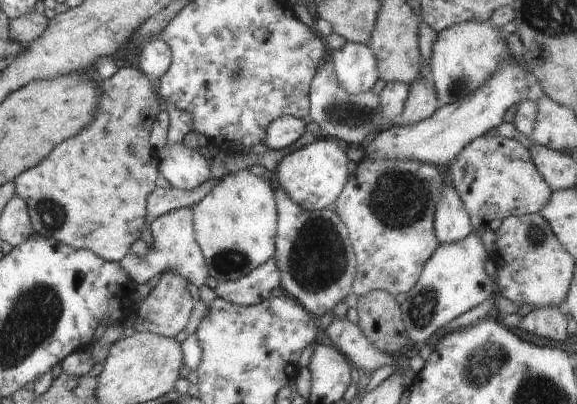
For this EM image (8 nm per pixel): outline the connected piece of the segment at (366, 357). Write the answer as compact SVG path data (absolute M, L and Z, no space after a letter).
M335 317L325 330L327 337L331 339L331 343L345 356L349 357L349 363L357 369L363 369L366 373L373 373L381 367L387 367L395 363L396 357L391 354L386 354L377 348L374 348L366 335L361 331L358 324L353 324L351 321L344 318Z

